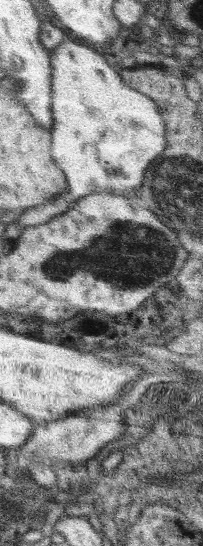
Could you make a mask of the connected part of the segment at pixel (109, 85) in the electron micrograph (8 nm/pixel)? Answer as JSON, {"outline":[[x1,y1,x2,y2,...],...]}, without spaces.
{"outline":[[74,37,51,50,52,139,51,157,61,167,67,180,67,191,51,201,24,210,18,216,19,229,35,227,51,221,67,211,79,198,95,192,131,196,131,191,145,181,147,167,165,151,166,131,158,105,149,95,127,86,120,74,111,68,103,55]]}

